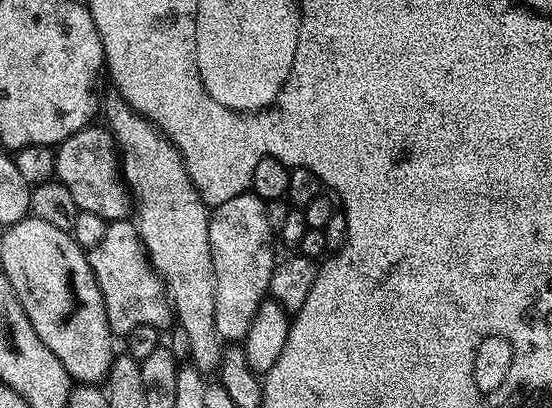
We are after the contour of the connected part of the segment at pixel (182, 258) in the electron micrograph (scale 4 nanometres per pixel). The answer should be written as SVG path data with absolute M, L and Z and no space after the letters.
M117 98L114 99L114 101L114 104L109 104L106 108L104 105L103 116L105 112L106 118L109 119L109 121L107 121L107 127L109 131L112 132L116 147L119 149L121 155L119 163L121 165L123 179L131 193L132 199L135 201L135 216L137 212L135 223L137 232L141 236L141 243L144 244L145 251L149 253L149 260L152 261L153 267L156 268L158 275L165 281L166 291L168 297L171 299L171 307L175 313L176 323L183 330L187 330L188 339L191 345L190 361L192 367L198 368L205 377L212 377L221 366L223 341L221 335L215 330L215 266L213 265L213 259L211 258L211 242L209 241L210 209L199 198L199 194L195 190L195 186L187 174L185 163L182 162L181 155L177 152L177 147L171 143L171 141L165 139L165 137L145 119L145 117L140 116L137 112L132 112L130 108L125 105L124 100Z

